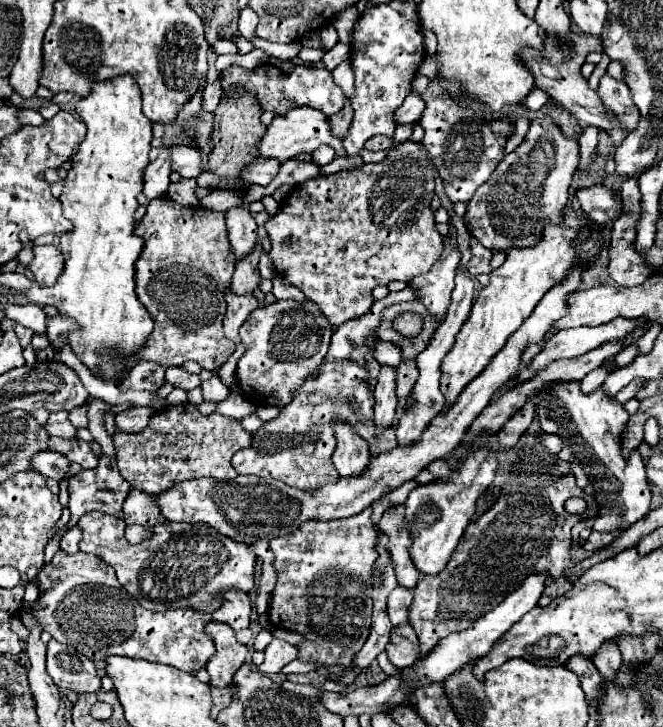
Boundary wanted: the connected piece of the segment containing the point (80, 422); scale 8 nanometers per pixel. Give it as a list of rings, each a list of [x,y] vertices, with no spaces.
[[[85,403],[85,405],[81,405],[81,409],[73,409],[69,413],[69,419],[77,429],[87,427],[87,407],[89,407],[89,403]]]

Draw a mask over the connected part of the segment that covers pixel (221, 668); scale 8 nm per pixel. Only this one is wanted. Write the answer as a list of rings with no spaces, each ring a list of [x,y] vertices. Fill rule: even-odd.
[[[209,623],[207,633],[215,643],[215,653],[207,663],[211,687],[227,687],[233,683],[237,669],[243,665],[247,647],[235,639],[235,631],[223,623]]]

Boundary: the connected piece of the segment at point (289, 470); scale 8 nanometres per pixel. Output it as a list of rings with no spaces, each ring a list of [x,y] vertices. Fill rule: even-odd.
[[[405,287],[397,293],[389,293],[381,301],[375,301],[369,313],[335,327],[329,351],[325,361],[317,367],[317,373],[307,377],[305,385],[301,385],[301,389],[297,389],[293,395],[293,401],[279,409],[279,417],[263,423],[261,429],[253,433],[253,445],[239,449],[233,455],[231,463],[237,473],[273,477],[305,491],[313,491],[337,481],[337,469],[331,461],[331,455],[337,445],[335,425],[339,421],[351,423],[351,429],[355,429],[369,443],[373,457],[395,449],[395,427],[381,429],[381,433],[377,433],[377,425],[373,425],[375,397],[373,389],[369,389],[369,381],[365,381],[365,377],[369,377],[369,373],[365,373],[365,353],[375,353],[375,345],[379,341],[377,325],[381,325],[383,309],[415,299],[419,299],[417,291],[413,287]]]

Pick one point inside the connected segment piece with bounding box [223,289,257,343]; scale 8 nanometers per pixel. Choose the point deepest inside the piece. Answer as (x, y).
(238, 308)

